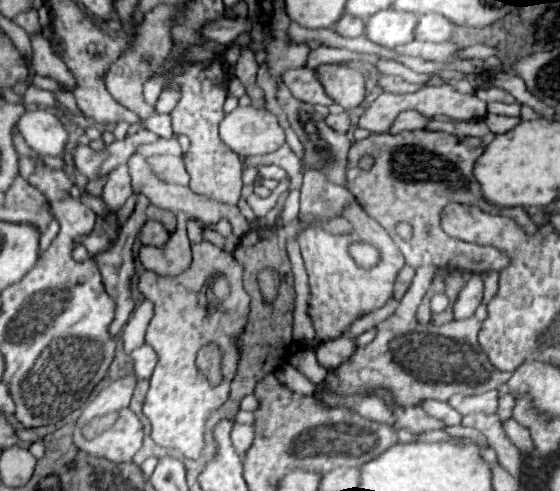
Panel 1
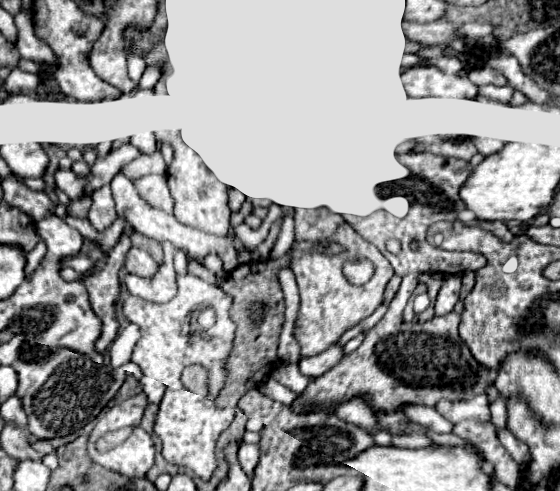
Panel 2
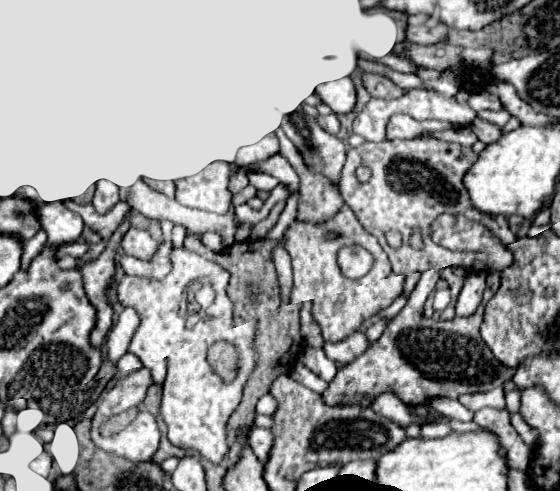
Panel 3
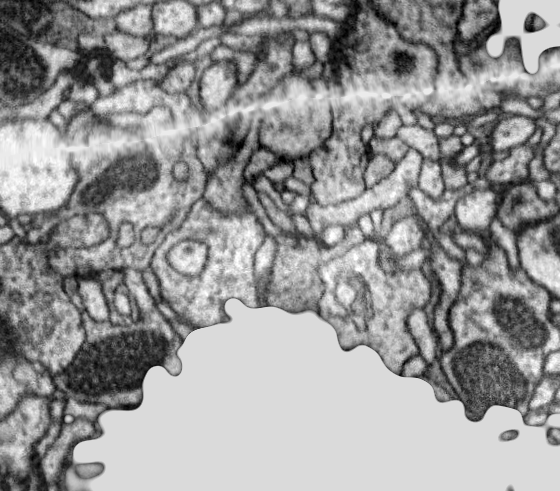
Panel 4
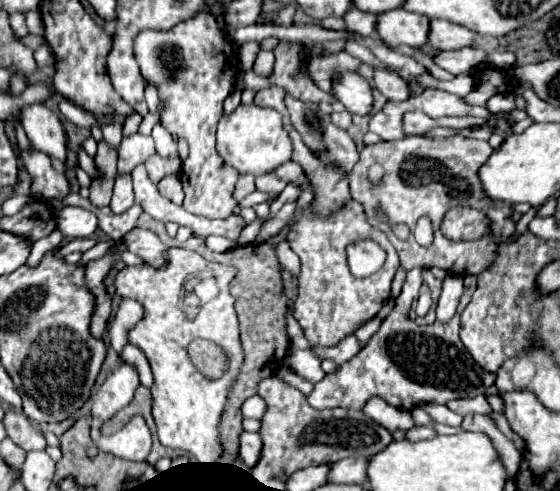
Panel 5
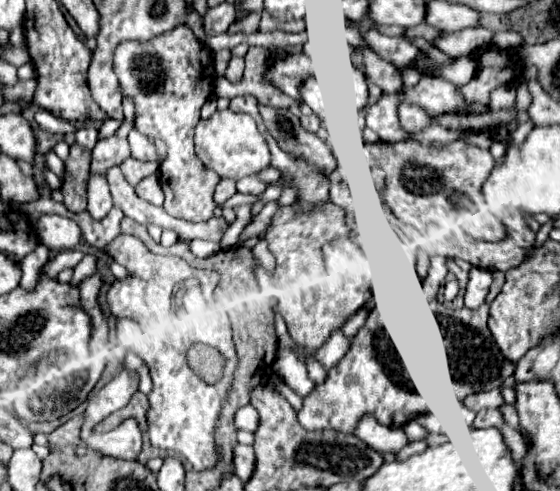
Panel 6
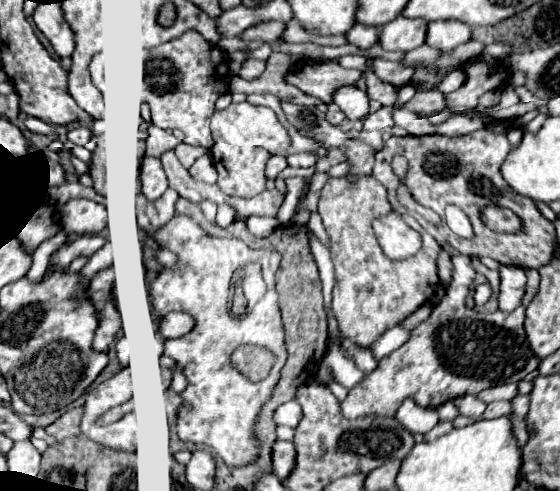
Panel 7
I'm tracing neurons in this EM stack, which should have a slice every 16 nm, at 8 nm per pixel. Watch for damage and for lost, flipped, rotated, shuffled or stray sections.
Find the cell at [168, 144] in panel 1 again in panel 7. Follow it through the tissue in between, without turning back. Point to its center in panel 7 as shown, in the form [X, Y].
[188, 156]

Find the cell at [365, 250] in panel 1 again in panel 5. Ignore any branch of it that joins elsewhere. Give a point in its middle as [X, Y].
[365, 258]

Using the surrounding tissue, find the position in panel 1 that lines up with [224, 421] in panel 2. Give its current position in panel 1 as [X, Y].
[217, 399]

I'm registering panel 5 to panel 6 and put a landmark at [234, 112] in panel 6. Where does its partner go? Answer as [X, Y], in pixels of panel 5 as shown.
[259, 106]

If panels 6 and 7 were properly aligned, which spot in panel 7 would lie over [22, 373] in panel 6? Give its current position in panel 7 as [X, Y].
[24, 359]

